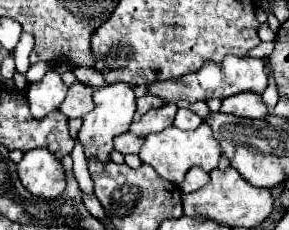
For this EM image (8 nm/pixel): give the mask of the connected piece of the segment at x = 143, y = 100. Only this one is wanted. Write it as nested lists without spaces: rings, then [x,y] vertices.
[[[144,95],[144,97],[140,97],[138,99],[138,109],[136,109],[136,113],[134,113],[134,121],[138,121],[146,111],[150,111],[150,109],[154,109],[154,107],[162,107],[164,105],[164,99],[158,99],[158,97],[154,97],[154,95]]]

